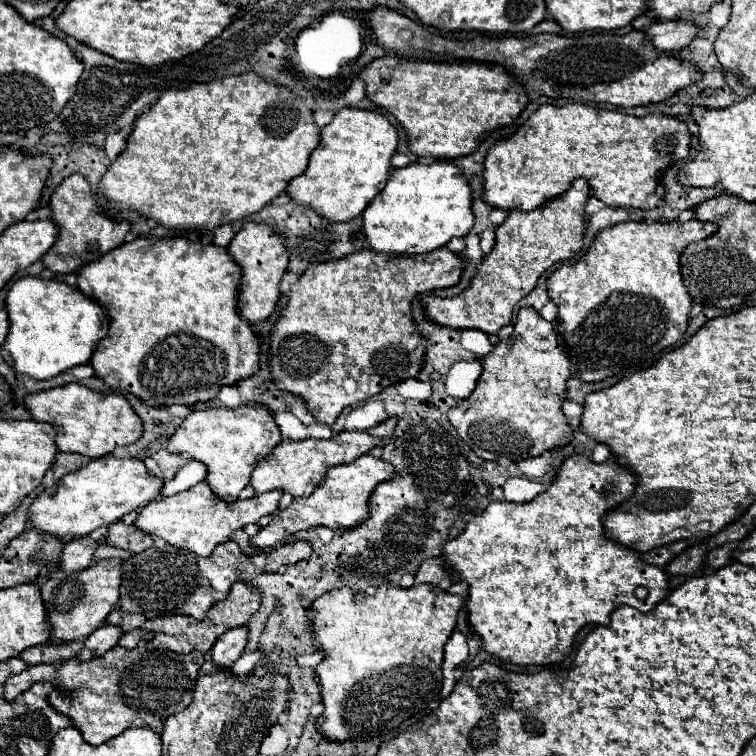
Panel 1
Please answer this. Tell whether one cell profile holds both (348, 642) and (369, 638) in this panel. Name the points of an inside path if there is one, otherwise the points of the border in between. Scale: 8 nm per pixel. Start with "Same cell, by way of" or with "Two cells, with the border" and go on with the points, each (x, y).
Same cell, by way of (358, 642)

